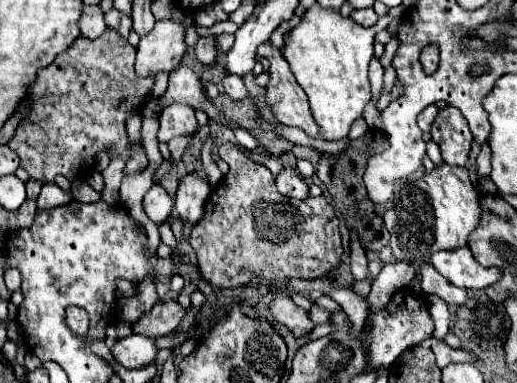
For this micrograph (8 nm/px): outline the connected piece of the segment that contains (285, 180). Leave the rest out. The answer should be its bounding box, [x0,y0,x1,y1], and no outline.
[276,168,310,200]

